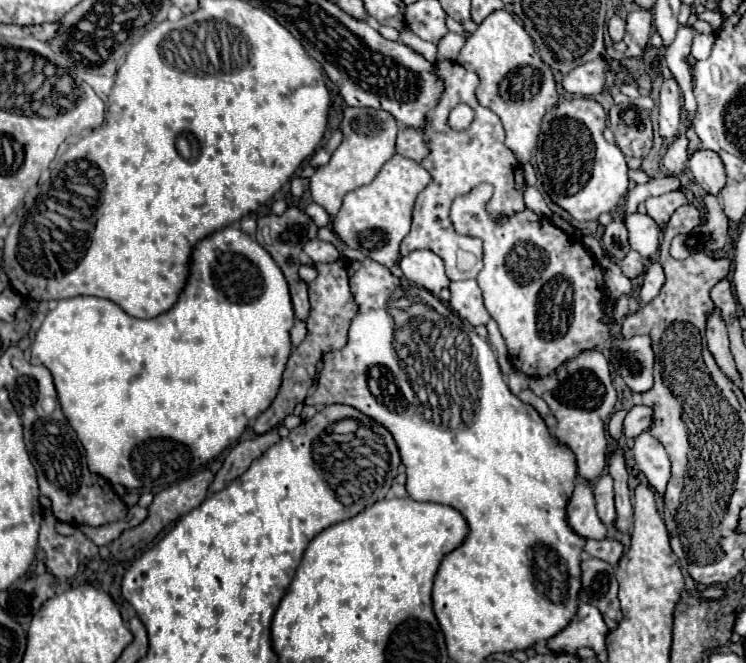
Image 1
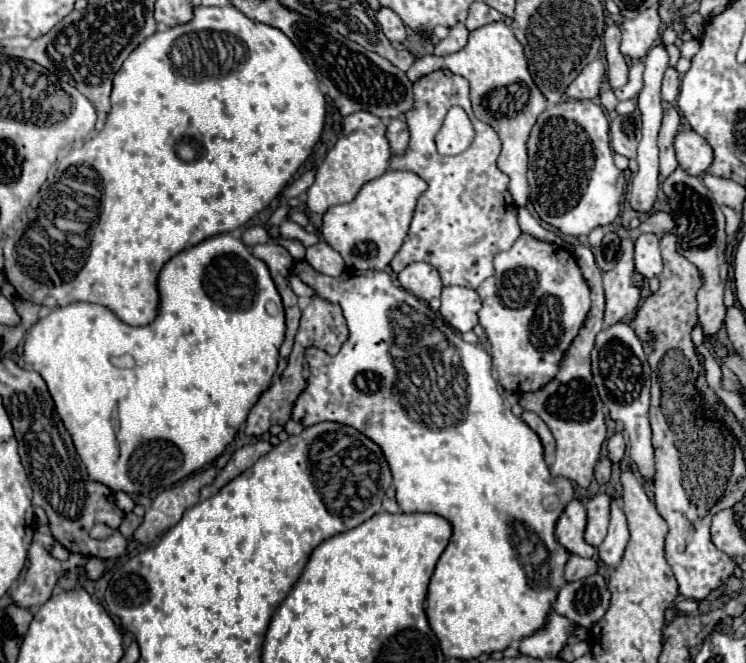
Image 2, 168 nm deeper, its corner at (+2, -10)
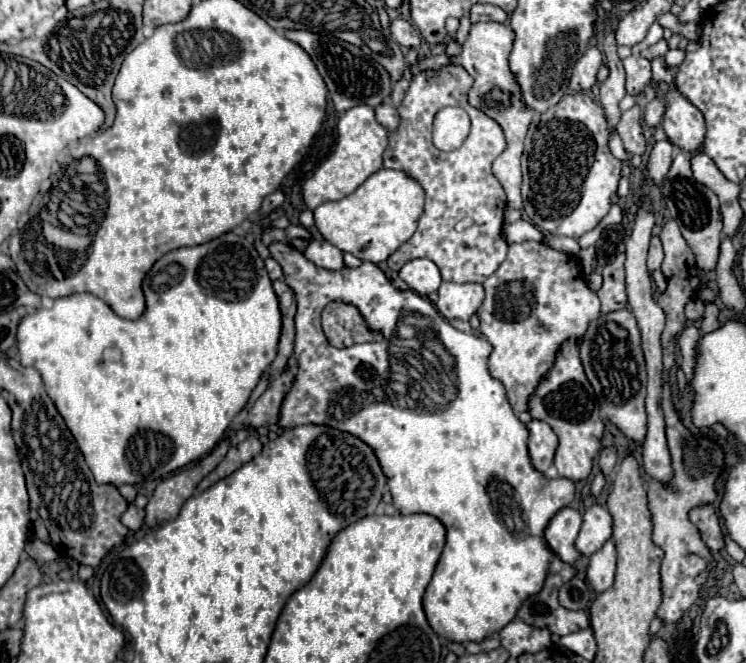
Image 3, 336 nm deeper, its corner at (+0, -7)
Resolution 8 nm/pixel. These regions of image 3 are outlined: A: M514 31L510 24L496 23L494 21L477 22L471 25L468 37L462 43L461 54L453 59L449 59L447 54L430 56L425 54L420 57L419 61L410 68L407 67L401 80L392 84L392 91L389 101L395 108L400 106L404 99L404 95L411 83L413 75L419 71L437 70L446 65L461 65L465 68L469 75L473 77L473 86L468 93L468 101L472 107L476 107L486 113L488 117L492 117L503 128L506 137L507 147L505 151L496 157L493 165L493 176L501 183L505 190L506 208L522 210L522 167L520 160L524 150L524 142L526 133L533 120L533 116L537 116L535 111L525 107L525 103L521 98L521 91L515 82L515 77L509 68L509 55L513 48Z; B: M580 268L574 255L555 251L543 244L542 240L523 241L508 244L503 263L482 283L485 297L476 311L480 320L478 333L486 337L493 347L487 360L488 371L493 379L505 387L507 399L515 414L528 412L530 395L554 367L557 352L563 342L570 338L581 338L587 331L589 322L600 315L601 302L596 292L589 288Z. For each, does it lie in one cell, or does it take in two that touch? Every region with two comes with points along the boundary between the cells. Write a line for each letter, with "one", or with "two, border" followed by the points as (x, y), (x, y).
A: one
B: one

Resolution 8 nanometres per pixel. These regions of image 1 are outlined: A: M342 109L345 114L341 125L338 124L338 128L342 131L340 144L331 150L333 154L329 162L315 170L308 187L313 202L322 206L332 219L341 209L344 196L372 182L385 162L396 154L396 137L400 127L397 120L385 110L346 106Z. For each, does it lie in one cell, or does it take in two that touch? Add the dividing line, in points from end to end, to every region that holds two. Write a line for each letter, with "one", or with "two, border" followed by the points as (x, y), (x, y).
A: one

